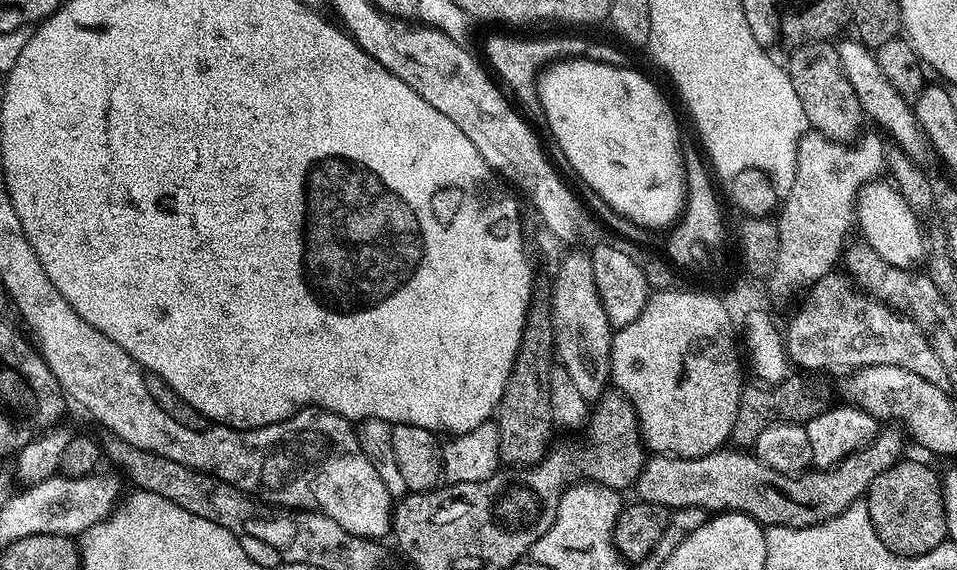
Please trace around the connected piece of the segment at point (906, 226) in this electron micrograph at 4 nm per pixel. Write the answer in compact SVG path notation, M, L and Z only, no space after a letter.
M884 178L869 180L860 187L856 196L856 211L854 213L858 232L864 235L863 243L873 248L887 264L900 267L915 267L925 259L924 236L920 233L918 214L902 198L902 194L896 189L896 185Z

